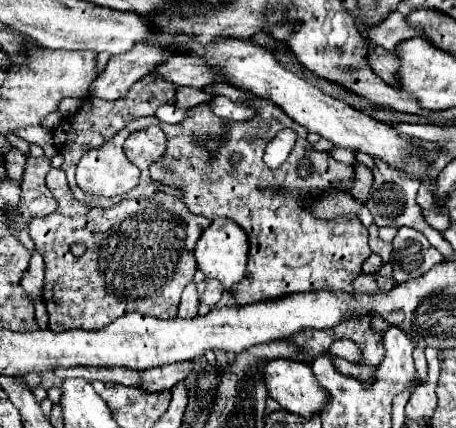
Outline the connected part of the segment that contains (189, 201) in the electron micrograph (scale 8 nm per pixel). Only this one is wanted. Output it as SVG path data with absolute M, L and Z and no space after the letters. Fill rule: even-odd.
M267 99L261 101L247 101L255 109L255 115L247 121L233 121L217 117L211 109L211 103L199 103L195 107L187 109L187 117L177 125L163 125L157 127L163 129L167 135L167 153L157 161L161 169L151 169L151 177L163 185L169 185L173 189L179 189L183 195L185 205L195 213L203 215L207 219L235 219L251 235L251 251L249 251L249 263L247 263L247 275L245 279L233 287L237 303L247 305L255 301L267 301L267 299L279 299L289 293L305 293L315 289L335 289L335 291L347 291L353 293L351 281L361 273L361 263L371 255L371 249L367 245L367 227L357 217L335 217L335 219L317 219L307 203L313 203L319 195L323 195L329 189L343 189L351 191L355 171L349 165L343 165L335 161L325 151L315 151L307 141L307 129L295 127L295 121L287 117L275 103L267 103ZM283 129L295 129L299 139L297 147L293 149L291 157L279 167L269 169L263 161L265 147L271 143L271 139ZM207 141L217 141L219 147L215 155L209 153L205 147ZM231 155L241 155L239 161L233 161ZM301 157L311 157L313 161L313 173L307 179L301 179L297 175L297 163Z

